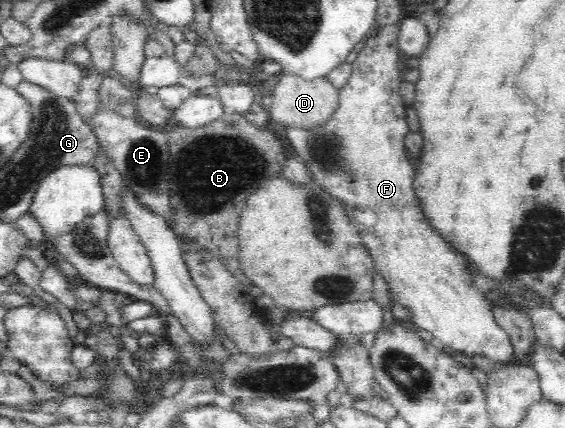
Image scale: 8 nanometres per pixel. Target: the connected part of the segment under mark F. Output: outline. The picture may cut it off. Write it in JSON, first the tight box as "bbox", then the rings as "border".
{"bbox":[283,24,514,364],"border":[[[399,24],[379,27],[369,35],[352,62],[348,82],[338,89],[338,106],[333,117],[314,130],[286,127],[283,136],[289,139],[296,156],[307,166],[312,181],[343,203],[372,257],[374,268],[386,279],[393,303],[397,302],[407,310],[408,318],[417,330],[431,333],[433,346],[439,350],[451,349],[451,352],[463,353],[470,358],[481,355],[499,364],[511,363],[514,360],[513,345],[494,319],[491,304],[467,275],[461,256],[428,224],[426,215],[421,213],[420,201],[413,193],[413,167],[403,143],[410,129],[406,122],[407,105],[399,95],[403,72],[399,68],[398,35]]]}

